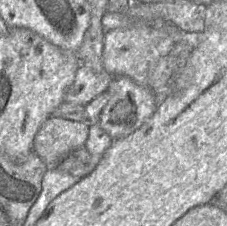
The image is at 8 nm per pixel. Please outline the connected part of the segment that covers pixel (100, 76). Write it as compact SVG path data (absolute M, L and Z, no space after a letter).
M80 65L73 82L64 93L64 102L76 105L86 105L94 98L105 92L112 77L103 69L94 71Z

